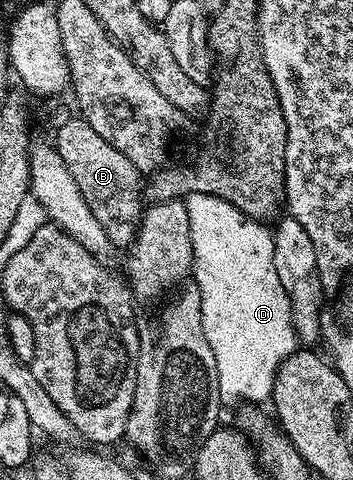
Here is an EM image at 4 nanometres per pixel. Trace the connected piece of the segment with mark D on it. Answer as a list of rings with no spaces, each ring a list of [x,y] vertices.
[[[192,193],[186,198],[188,214],[190,215],[190,239],[192,240],[192,272],[196,279],[196,286],[200,292],[200,302],[202,303],[202,327],[206,339],[210,343],[210,351],[214,351],[216,360],[216,386],[220,389],[220,399],[225,406],[241,403],[264,403],[272,396],[274,379],[278,367],[288,358],[291,353],[295,353],[298,348],[298,338],[296,328],[292,322],[292,308],[286,287],[282,287],[282,279],[278,279],[278,271],[274,271],[274,243],[272,242],[273,230],[267,224],[250,219],[238,211],[226,199],[218,199],[214,195],[205,193]]]

